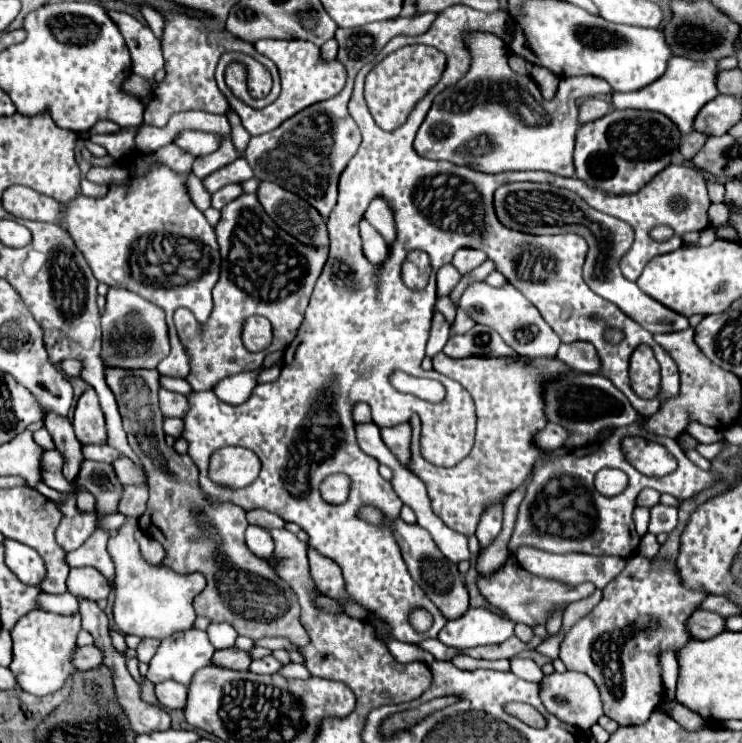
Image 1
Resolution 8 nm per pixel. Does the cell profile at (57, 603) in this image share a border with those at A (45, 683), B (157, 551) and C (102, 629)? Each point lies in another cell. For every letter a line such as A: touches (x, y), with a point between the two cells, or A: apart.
A: touches (58, 612)
B: apart
C: touches (77, 604)

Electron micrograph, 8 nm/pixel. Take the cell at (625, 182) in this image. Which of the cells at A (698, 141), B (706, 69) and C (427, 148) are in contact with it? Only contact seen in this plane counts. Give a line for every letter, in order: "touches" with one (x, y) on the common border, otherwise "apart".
A: touches (680, 144)
B: touches (655, 111)
C: touches (574, 149)

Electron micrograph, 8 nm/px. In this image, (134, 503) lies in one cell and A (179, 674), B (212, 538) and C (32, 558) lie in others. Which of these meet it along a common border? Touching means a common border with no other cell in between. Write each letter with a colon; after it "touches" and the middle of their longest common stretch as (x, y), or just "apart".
A: apart
B: touches (146, 502)
C: apart

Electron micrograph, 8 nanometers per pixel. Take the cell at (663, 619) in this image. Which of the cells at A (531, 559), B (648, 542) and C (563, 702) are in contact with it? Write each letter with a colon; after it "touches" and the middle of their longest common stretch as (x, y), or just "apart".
A: touches (616, 576)
B: touches (644, 556)
C: touches (594, 685)

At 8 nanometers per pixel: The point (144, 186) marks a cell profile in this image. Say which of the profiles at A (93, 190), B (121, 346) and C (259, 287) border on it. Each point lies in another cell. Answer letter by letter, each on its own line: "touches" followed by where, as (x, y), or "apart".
A: touches (96, 197)
B: touches (160, 309)
C: touches (192, 311)

